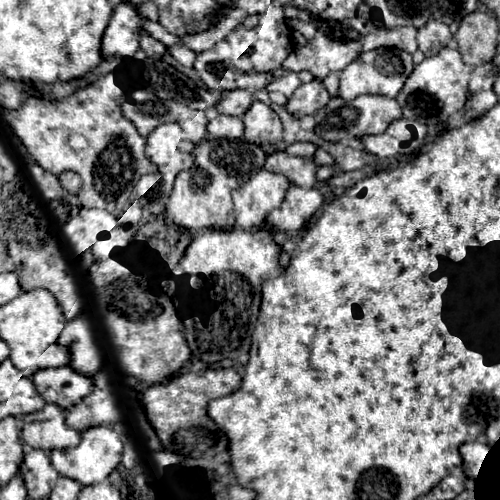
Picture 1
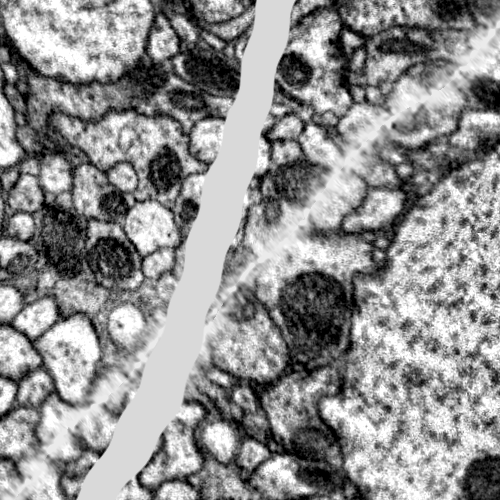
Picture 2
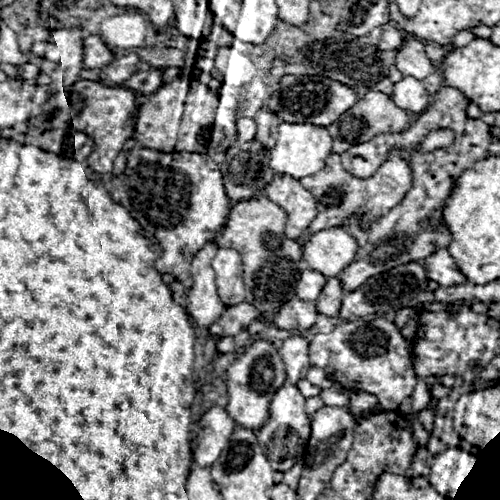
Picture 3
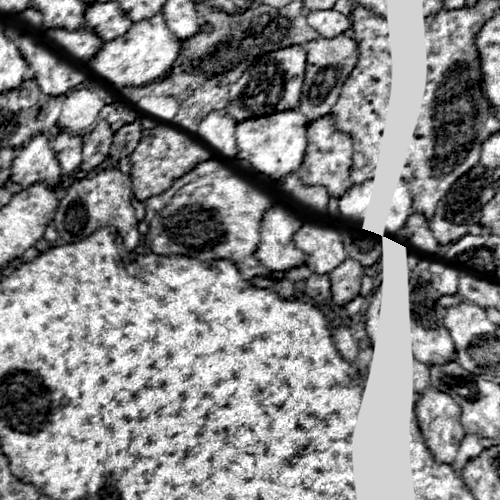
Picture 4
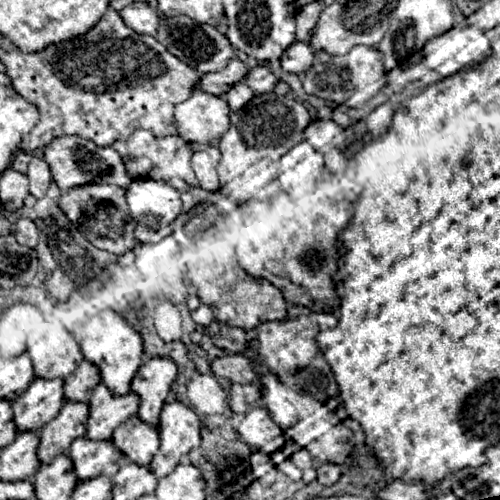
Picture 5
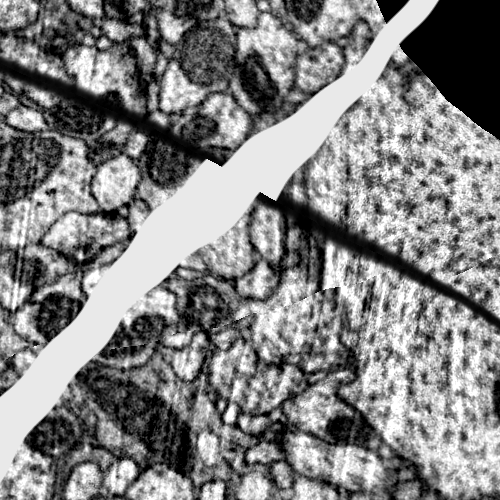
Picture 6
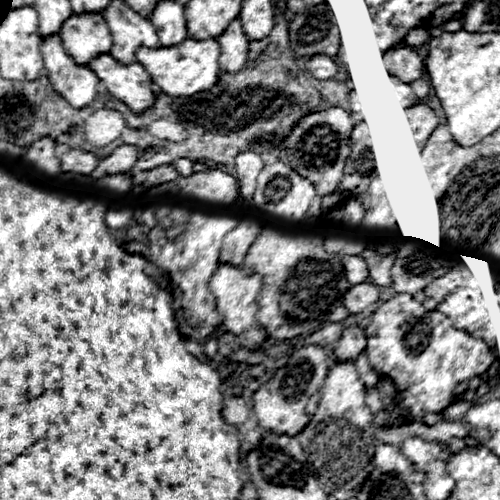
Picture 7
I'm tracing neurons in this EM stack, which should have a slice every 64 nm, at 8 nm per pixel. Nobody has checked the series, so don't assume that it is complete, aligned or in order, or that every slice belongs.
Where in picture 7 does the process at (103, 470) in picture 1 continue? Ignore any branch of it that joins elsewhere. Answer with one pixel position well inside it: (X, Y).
(16, 46)

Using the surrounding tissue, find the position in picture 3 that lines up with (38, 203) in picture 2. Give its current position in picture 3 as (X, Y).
(400, 68)

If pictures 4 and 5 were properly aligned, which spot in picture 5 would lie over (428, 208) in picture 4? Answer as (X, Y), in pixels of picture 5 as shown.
(202, 73)

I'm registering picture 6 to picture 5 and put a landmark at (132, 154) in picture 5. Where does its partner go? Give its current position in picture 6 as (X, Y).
(70, 242)

